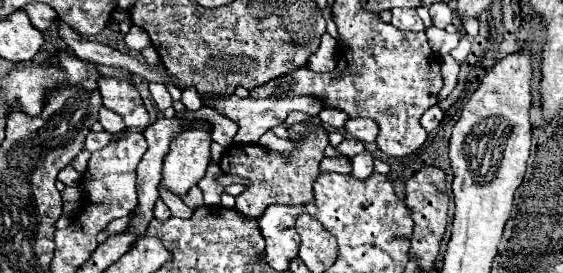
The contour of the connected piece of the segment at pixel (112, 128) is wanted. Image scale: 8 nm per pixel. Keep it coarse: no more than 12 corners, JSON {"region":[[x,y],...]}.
{"region":[[101,108],[99,124],[111,132],[123,132],[121,116],[109,108]]}

